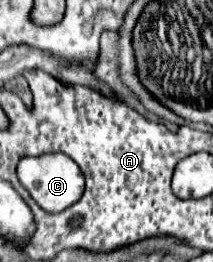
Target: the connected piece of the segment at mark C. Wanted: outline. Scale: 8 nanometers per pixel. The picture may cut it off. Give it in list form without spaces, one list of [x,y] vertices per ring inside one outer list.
[[[49,153],[41,157],[23,157],[17,165],[17,177],[19,183],[29,191],[29,195],[35,199],[35,203],[47,211],[47,213],[61,213],[69,205],[77,203],[81,199],[81,193],[85,189],[85,179],[81,169],[77,169],[77,163],[65,157],[63,153]]]

